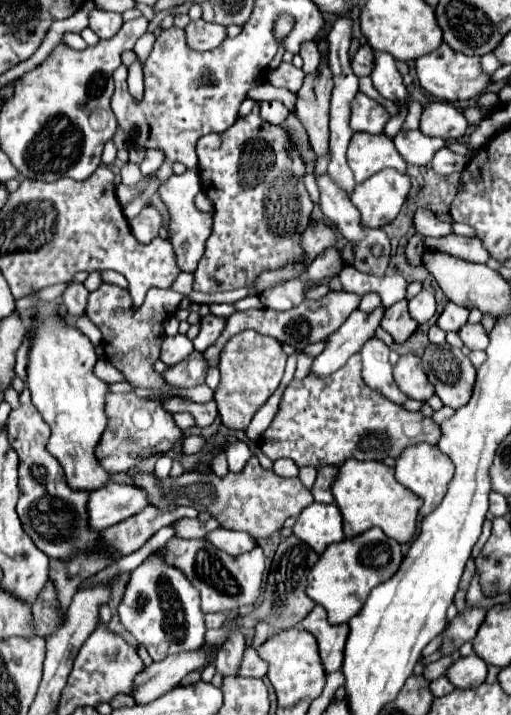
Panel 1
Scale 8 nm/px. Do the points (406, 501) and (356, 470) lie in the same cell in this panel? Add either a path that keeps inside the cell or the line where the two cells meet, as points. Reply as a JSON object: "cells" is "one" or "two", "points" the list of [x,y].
{"cells":"one","points":[[387,499]]}

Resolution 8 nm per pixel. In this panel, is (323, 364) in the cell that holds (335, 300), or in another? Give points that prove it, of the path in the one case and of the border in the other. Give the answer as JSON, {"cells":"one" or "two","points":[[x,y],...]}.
{"cells":"two","points":[[325,342],[334,331],[337,331],[342,326],[342,323],[346,321],[350,313],[359,308]]}

